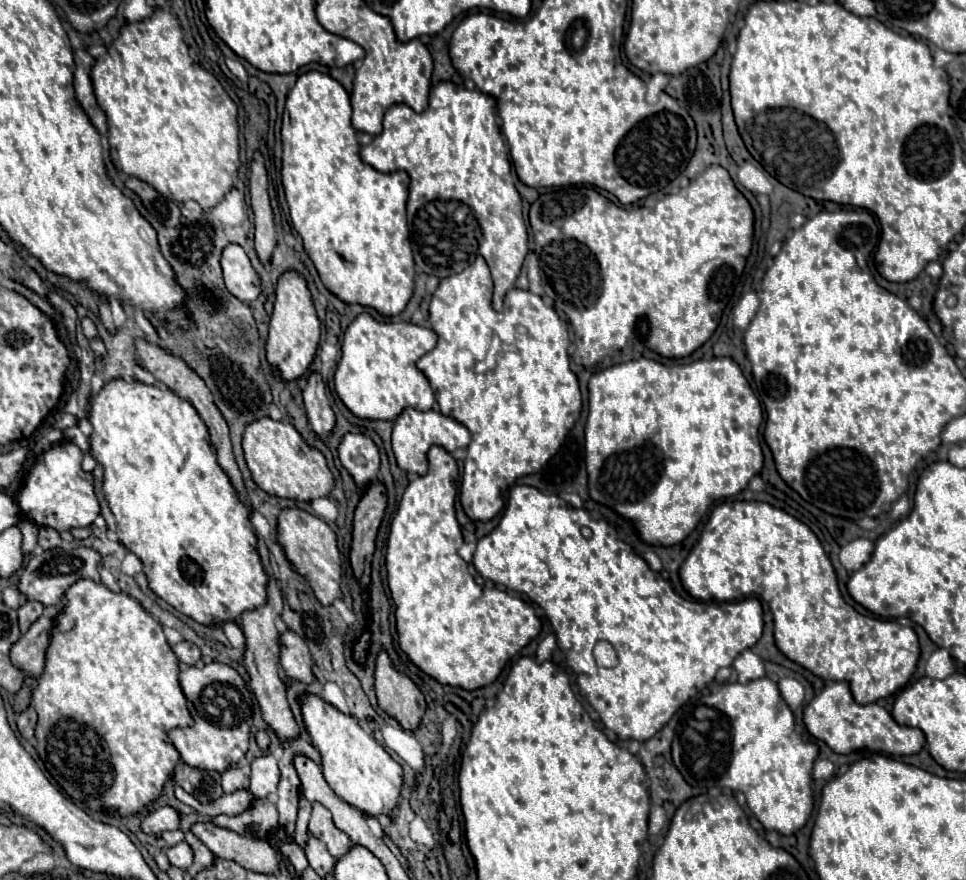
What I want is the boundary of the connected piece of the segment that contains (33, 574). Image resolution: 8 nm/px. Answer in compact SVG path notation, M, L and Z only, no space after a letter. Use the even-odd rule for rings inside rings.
M72 546L72 548L52 548L52 550L36 550L28 564L22 568L22 576L18 582L18 590L24 592L30 600L38 600L44 606L60 606L66 590L84 578L100 582L98 568L102 566L102 556L94 548Z

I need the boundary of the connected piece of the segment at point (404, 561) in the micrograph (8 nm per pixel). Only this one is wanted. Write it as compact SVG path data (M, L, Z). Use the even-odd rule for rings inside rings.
M432 446L430 452L428 452L428 474L412 480L408 484L408 488L404 490L402 494L402 500L400 500L400 506L398 506L398 512L392 520L392 526L390 526L390 536L388 536L388 552L386 552L386 570L388 570L388 586L390 586L390 592L392 592L392 600L396 602L396 628L398 628L398 636L400 636L400 648L410 656L410 660L422 670L426 672L428 676L432 676L434 680L438 680L440 684L450 684L450 686L460 686L464 690L476 690L480 686L486 686L486 684L492 684L498 674L502 672L504 664L516 656L516 652L520 652L534 636L538 636L542 624L540 624L540 618L536 616L534 608L524 602L520 596L514 596L506 590L502 592L490 592L490 600L488 596L484 594L484 586L476 582L476 578L470 574L468 570L468 564L458 556L458 548L462 546L462 530L460 530L460 524L456 520L456 510L454 510L454 500L456 500L456 484L458 484L458 464L454 460L454 456L444 450L442 446Z

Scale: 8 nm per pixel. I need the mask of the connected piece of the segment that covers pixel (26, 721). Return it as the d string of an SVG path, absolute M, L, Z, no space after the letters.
M28 706L16 720L18 724L18 732L22 734L22 738L30 740L34 736L34 726L36 726L36 710L32 706Z

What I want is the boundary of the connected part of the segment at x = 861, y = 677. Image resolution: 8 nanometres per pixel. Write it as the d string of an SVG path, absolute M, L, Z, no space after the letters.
M726 500L724 504L718 504L710 514L708 524L704 526L700 542L684 560L680 578L684 588L694 598L704 602L742 600L746 596L764 598L770 604L774 616L776 646L790 660L808 668L820 678L850 682L852 696L858 704L870 704L880 698L892 696L906 686L916 670L916 662L920 656L916 632L910 626L898 624L896 620L878 620L872 616L864 616L850 604L846 604L838 590L834 566L816 534L804 522L766 502Z

